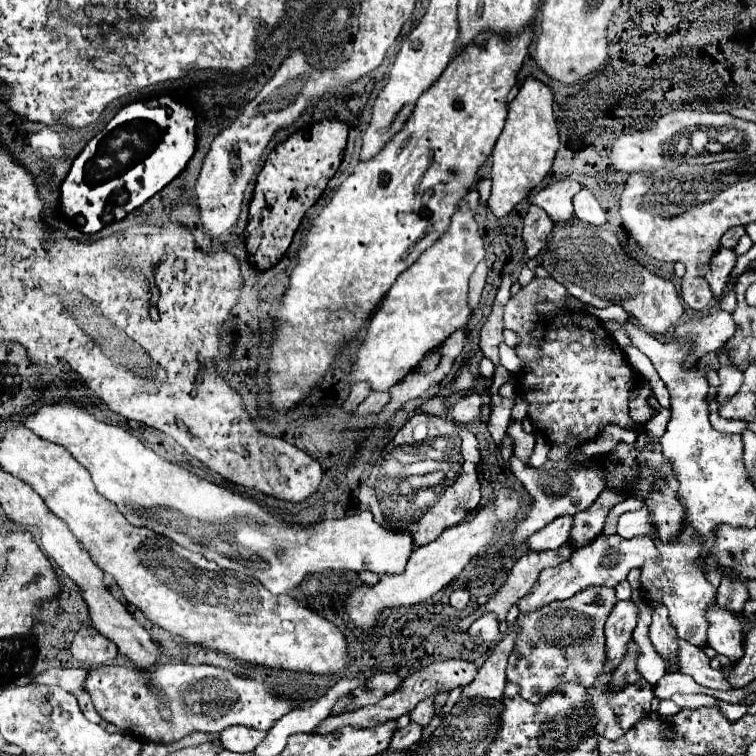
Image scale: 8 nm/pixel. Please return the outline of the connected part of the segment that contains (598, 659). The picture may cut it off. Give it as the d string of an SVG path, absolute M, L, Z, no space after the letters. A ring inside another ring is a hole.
M589 587L571 599L553 601L529 615L519 615L523 637L517 641L517 651L509 657L507 681L521 687L521 697L529 703L541 703L567 681L593 687L605 667L606 638L604 625L617 603L614 588ZM589 621L593 631L589 635Z

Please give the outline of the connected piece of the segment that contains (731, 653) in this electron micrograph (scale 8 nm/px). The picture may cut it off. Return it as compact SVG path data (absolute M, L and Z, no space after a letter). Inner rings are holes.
M711 603L707 607L705 619L709 623L707 629L709 647L713 647L721 655L727 655L729 659L737 659L737 655L741 655L741 635L743 635L741 621L731 611L719 607L717 603Z

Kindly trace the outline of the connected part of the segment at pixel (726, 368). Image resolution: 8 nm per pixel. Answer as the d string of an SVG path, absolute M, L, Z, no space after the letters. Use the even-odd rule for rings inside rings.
M719 351L719 379L721 379L721 387L719 387L719 403L723 403L725 399L729 399L729 395L737 393L741 383L743 383L743 373L741 369L731 361L727 351Z

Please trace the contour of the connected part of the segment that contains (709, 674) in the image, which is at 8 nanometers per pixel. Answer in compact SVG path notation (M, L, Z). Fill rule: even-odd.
M677 637L677 659L681 673L691 675L699 685L709 687L709 689L729 689L725 679L721 679L721 671L715 671L709 667L709 657L695 645L687 643L685 639Z

